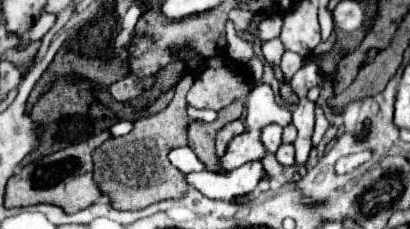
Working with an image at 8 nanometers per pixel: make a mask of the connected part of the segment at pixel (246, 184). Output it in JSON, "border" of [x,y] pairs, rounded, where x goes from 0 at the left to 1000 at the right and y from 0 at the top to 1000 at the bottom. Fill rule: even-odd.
{"border":[[[607,707],[568,751],[466,751],[456,760],[461,812],[480,821],[510,865],[524,873],[573,873],[602,856],[622,830],[627,795],[637,786],[641,716]]]}

